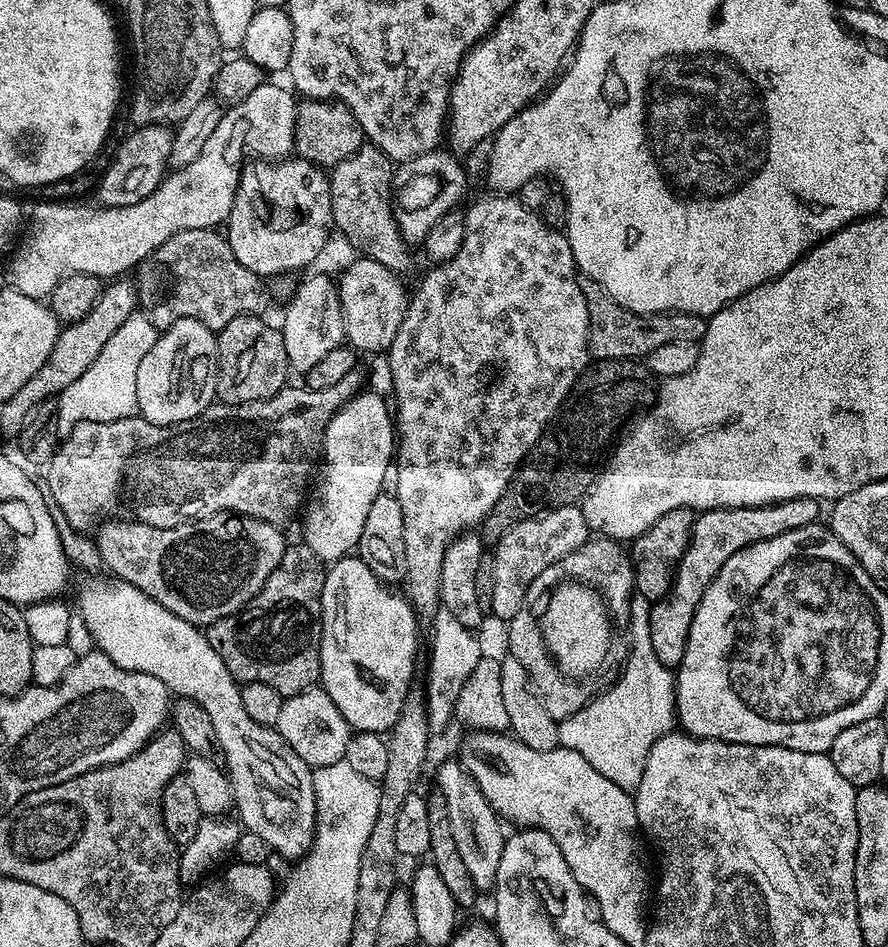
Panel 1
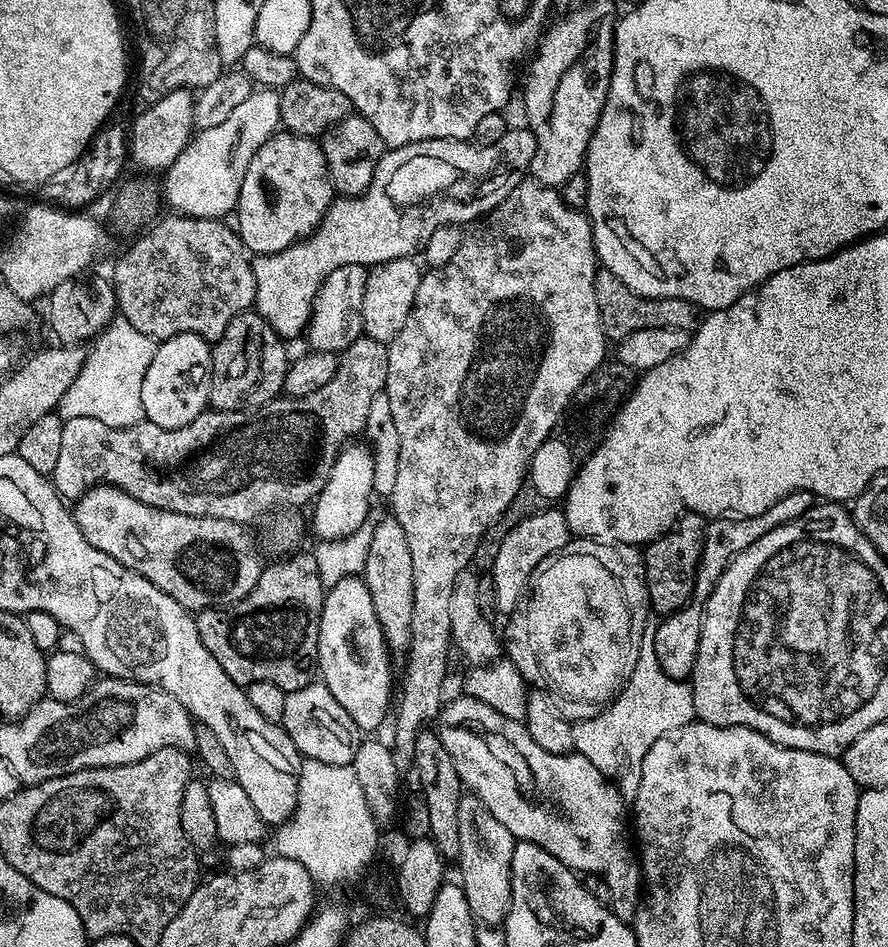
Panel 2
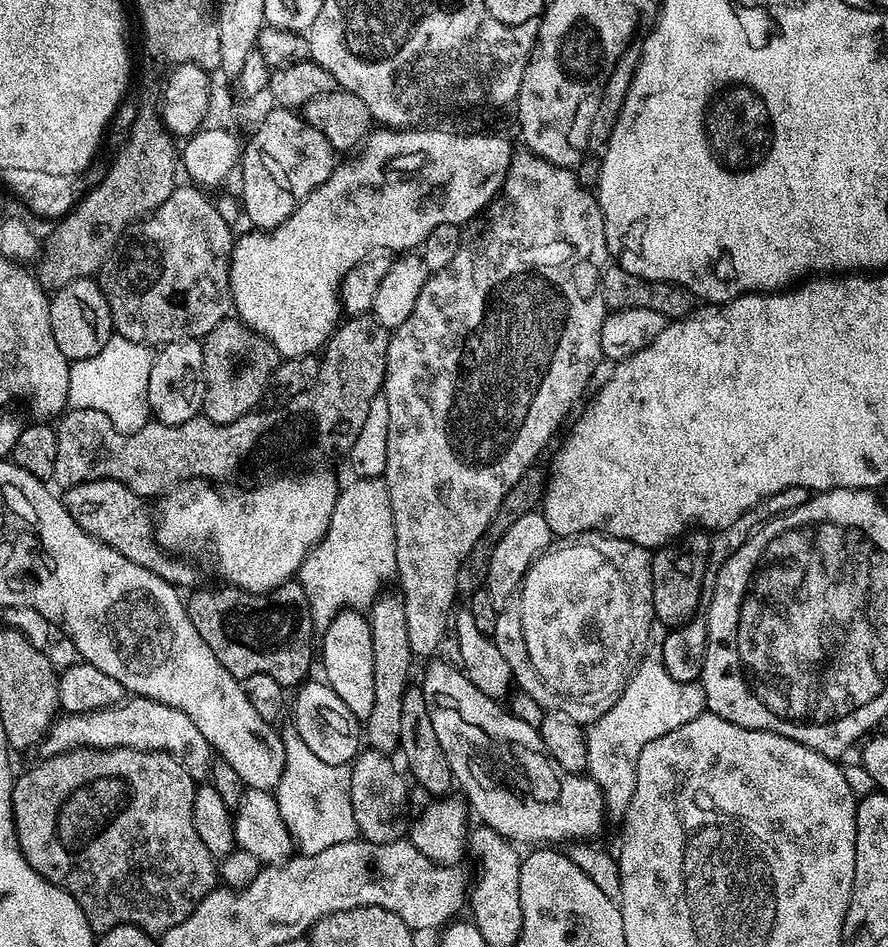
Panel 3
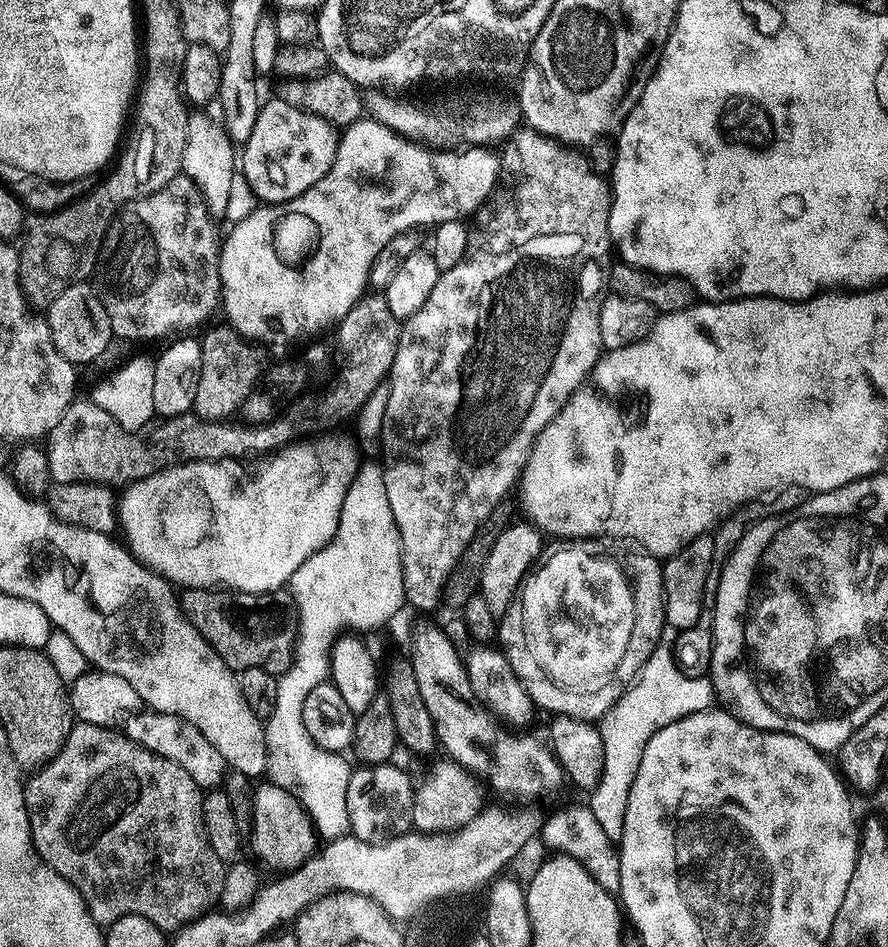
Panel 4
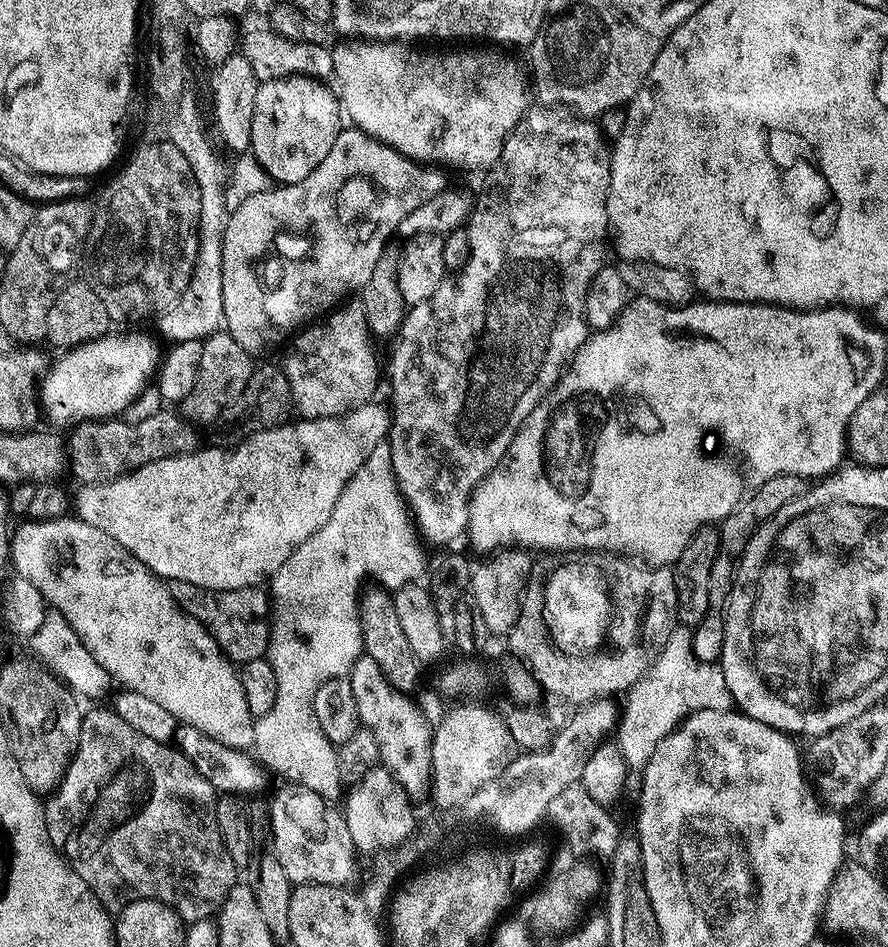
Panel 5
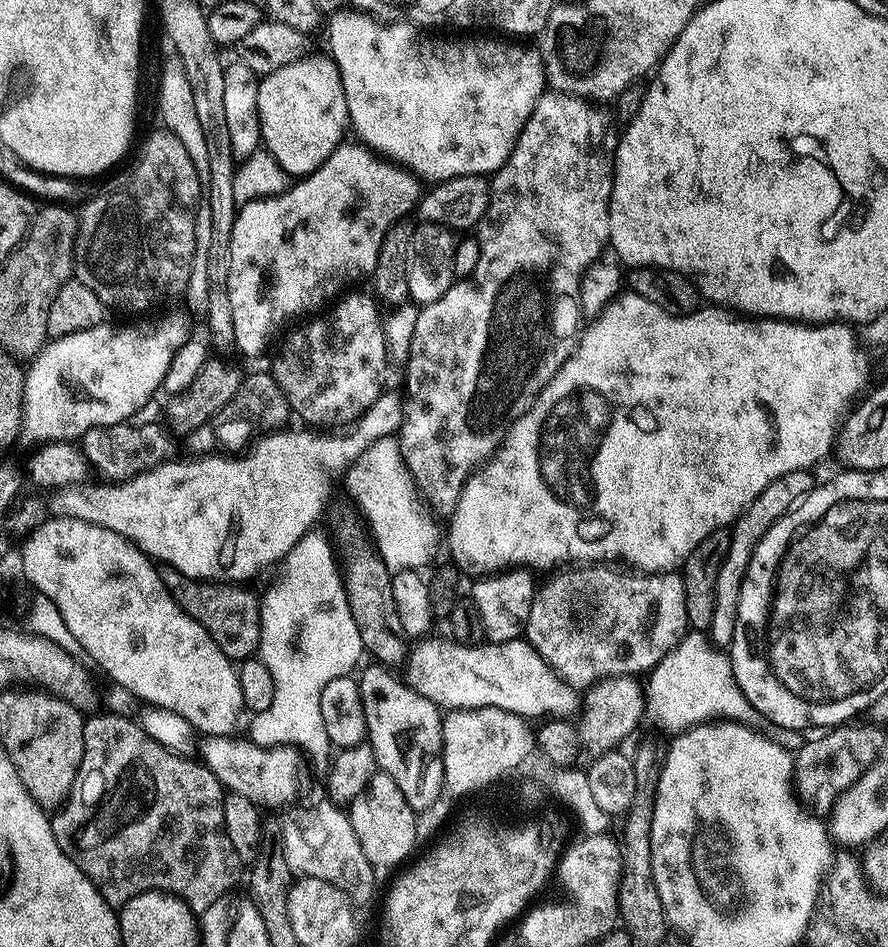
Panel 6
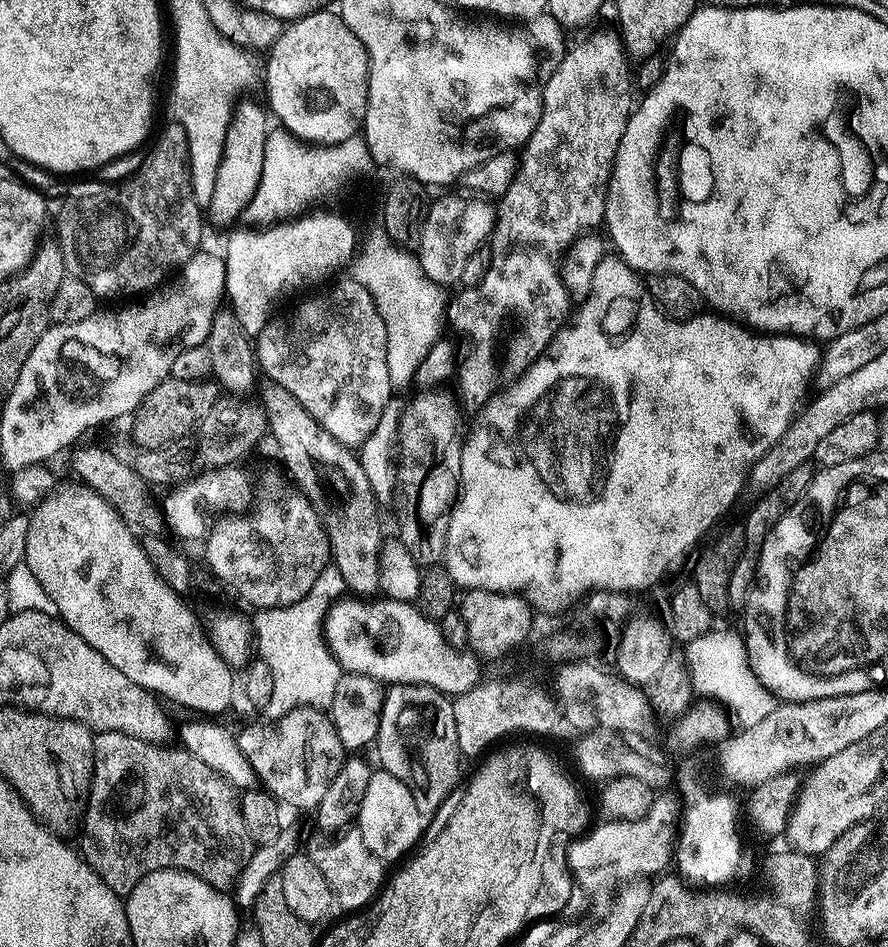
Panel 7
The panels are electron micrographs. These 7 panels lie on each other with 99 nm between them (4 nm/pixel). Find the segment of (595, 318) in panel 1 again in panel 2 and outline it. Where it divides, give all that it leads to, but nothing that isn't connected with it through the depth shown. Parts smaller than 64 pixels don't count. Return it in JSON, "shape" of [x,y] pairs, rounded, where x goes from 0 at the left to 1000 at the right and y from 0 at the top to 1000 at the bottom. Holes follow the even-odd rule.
{"shape":[[[676,285],[669,294],[669,315],[673,319],[676,343],[680,345],[680,354],[686,360],[704,359],[709,353],[729,346],[753,346],[755,348],[773,348],[783,351],[791,337],[789,326],[768,315],[727,315],[714,310],[709,302],[705,302],[691,289]]]}

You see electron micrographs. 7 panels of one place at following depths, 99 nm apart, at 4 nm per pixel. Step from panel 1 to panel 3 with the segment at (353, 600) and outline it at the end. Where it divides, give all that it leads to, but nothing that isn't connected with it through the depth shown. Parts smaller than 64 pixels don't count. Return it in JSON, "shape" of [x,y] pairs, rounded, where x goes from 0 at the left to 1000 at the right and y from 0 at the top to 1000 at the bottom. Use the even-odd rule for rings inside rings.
{"shape":[[[387,643],[364,664],[361,672],[366,719],[402,759],[413,759],[420,744],[420,678],[413,652],[400,643]]]}

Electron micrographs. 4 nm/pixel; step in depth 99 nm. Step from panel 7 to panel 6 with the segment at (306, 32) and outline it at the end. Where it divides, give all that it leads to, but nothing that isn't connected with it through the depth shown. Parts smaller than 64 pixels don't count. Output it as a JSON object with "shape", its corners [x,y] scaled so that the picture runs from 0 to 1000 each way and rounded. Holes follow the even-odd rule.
{"shape":[[[373,58],[345,59],[329,62],[305,73],[302,81],[292,86],[291,120],[296,155],[328,187],[341,188],[354,181],[351,173],[360,165],[372,163],[389,147],[387,134],[393,134],[392,105],[383,72]]]}

